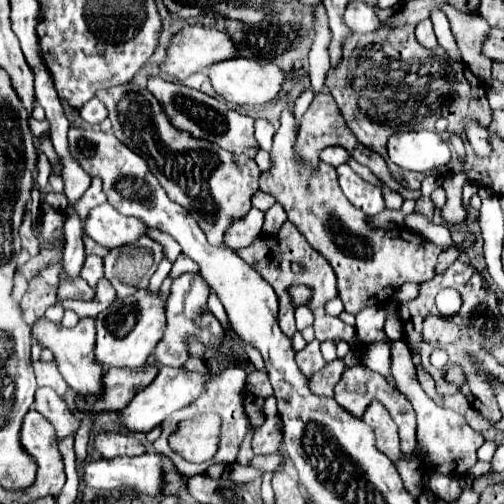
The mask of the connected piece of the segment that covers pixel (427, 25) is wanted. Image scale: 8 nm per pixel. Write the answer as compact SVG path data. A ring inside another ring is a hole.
M425 19L417 25L415 36L424 48L434 49L438 46L437 38L433 30L433 23L430 19Z

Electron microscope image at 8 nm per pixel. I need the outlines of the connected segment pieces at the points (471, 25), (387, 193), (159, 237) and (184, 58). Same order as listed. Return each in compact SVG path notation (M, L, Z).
M444 4L440 10L446 14L446 18L450 22L452 34L458 42L458 48L462 52L462 60L466 62L466 66L482 82L490 82L492 60L488 60L480 54L480 46L482 46L482 40L486 36L486 20L478 14L460 12L452 4Z
M382 186L382 196L384 196L388 210L400 210L402 208L402 196L398 192L390 190L388 186Z
M148 228L148 230L150 230L150 234L146 234L146 236L152 238L152 240L156 240L156 242L160 242L160 246L164 248L164 256L174 264L176 258L180 256L178 242L174 238L170 238L170 234L166 234L162 230L154 230L154 228Z
M184 26L174 34L168 46L168 58L160 68L182 82L200 68L234 56L234 52L236 46L224 32L204 26Z

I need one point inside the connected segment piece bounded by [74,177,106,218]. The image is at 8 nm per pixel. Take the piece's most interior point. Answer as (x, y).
(94, 196)

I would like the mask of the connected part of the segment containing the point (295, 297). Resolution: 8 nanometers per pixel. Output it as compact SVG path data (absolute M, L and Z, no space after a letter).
M294 285L289 288L290 298L292 298L292 304L294 308L296 306L302 306L306 304L310 298L312 298L312 291L310 288L304 285Z

